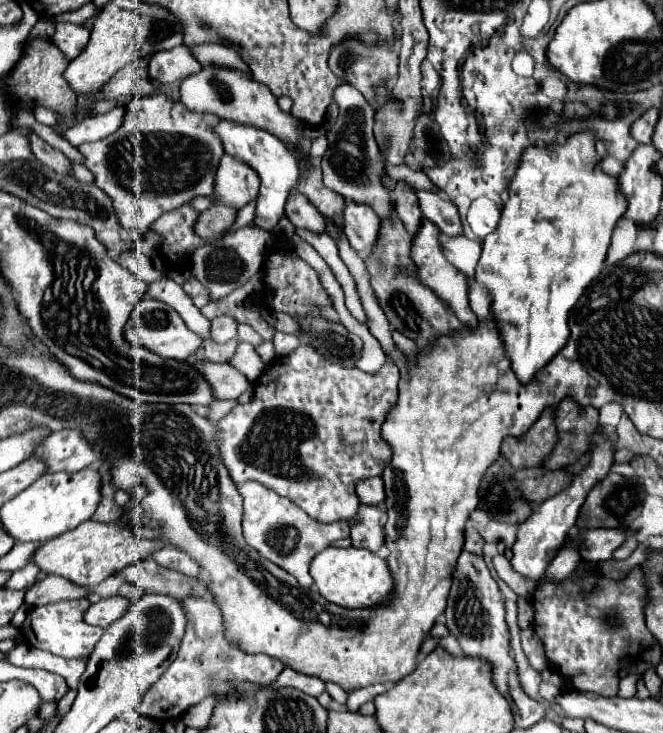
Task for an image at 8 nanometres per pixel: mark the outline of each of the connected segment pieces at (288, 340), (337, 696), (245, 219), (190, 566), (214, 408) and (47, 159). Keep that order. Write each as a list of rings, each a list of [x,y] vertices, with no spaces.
[[[276,333],[272,343],[274,343],[274,349],[276,349],[276,357],[280,357],[280,355],[286,355],[292,349],[296,349],[300,345],[300,337],[288,335],[288,333]]]
[[[328,683],[328,685],[326,685],[326,691],[330,693],[330,697],[332,697],[336,703],[340,703],[342,707],[346,705],[346,701],[348,701],[348,693],[346,693],[344,689],[340,689],[340,687],[334,685],[334,683]]]
[[[254,199],[248,207],[242,207],[242,209],[238,211],[238,219],[236,219],[236,223],[230,227],[230,231],[234,231],[236,227],[244,227],[246,223],[250,223],[250,221],[254,219],[254,213],[256,213],[256,199]]]
[[[176,547],[158,549],[158,551],[152,553],[152,559],[156,563],[160,563],[162,567],[168,567],[172,571],[180,571],[180,573],[192,577],[192,579],[198,579],[200,577],[200,567],[196,565],[196,561],[192,561],[186,553],[182,553]]]
[[[214,400],[210,406],[210,412],[207,417],[212,421],[217,422],[237,405],[238,400]]]
[[[30,133],[30,135],[28,135],[28,141],[30,141],[30,149],[32,149],[34,157],[36,157],[40,163],[52,167],[52,169],[58,171],[58,173],[64,173],[64,175],[70,173],[70,161],[64,157],[62,151],[50,147],[50,145],[48,145],[46,141],[42,141],[36,133]]]

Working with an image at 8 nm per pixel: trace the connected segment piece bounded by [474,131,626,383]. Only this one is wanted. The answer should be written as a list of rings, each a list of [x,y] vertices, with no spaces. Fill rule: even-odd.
[[[586,131],[576,133],[568,137],[564,145],[558,145],[556,159],[550,159],[546,147],[528,147],[510,183],[510,197],[504,203],[498,229],[484,237],[482,243],[474,279],[490,297],[490,311],[500,327],[500,339],[504,339],[510,367],[522,383],[530,383],[536,371],[540,371],[540,367],[544,367],[568,341],[568,311],[578,303],[592,279],[600,275],[612,229],[626,211],[626,199],[618,191],[616,179],[596,171],[598,157],[594,145],[594,135]]]

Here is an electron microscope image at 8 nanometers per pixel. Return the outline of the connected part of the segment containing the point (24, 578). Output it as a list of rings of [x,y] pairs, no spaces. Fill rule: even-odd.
[[[30,563],[30,565],[26,565],[26,567],[14,571],[14,573],[10,575],[10,579],[6,581],[4,587],[6,587],[6,589],[22,591],[22,589],[28,589],[28,587],[36,581],[36,577],[38,577],[38,567]]]

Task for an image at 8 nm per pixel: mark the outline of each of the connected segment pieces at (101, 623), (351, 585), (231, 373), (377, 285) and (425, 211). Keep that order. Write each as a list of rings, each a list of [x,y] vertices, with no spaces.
[[[120,595],[100,599],[98,603],[88,607],[88,611],[84,613],[84,621],[106,629],[108,625],[112,625],[116,619],[120,619],[126,613],[128,605],[130,605],[130,601],[126,597],[120,597]]]
[[[328,547],[318,553],[310,563],[310,575],[318,585],[318,591],[330,603],[336,603],[346,609],[360,609],[360,607],[374,607],[388,599],[388,593],[394,587],[392,575],[384,559],[374,555],[372,551],[348,547]]]
[[[204,363],[200,371],[212,385],[216,399],[236,399],[250,387],[248,377],[226,363]]]
[[[390,217],[382,221],[380,227],[380,237],[378,243],[372,251],[372,255],[366,261],[368,273],[370,273],[370,285],[380,301],[380,307],[384,309],[390,327],[394,327],[398,333],[410,337],[416,341],[420,347],[430,347],[438,337],[454,333],[450,323],[448,323],[448,311],[444,303],[424,285],[420,285],[412,275],[398,275],[402,267],[406,267],[410,273],[414,271],[412,261],[410,261],[410,243],[412,237],[404,231],[404,225],[400,223],[398,217]]]
[[[416,190],[423,217],[438,225],[438,229],[450,237],[462,235],[462,221],[456,211],[456,205],[447,195],[432,195],[430,191]]]

